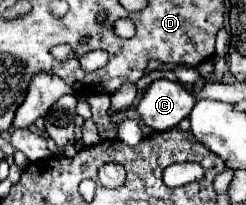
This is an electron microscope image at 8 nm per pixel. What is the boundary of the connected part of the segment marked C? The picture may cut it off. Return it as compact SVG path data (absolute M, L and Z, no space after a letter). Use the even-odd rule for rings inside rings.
M157 79L145 91L137 111L151 129L167 131L189 117L195 103L197 89L187 91L179 81Z

